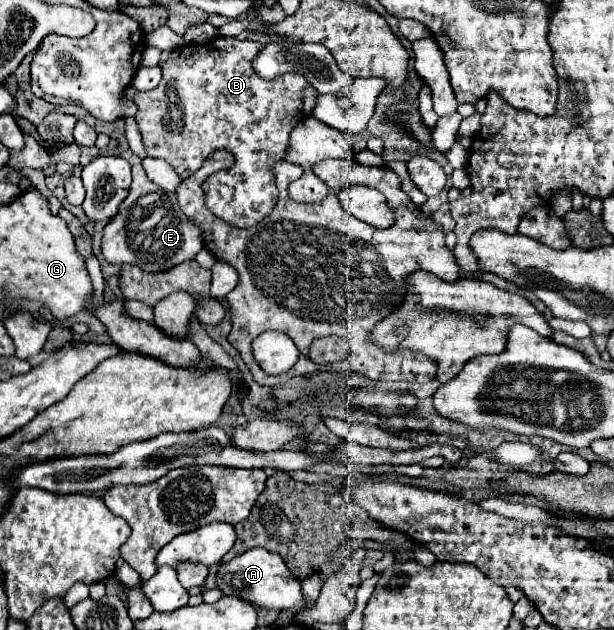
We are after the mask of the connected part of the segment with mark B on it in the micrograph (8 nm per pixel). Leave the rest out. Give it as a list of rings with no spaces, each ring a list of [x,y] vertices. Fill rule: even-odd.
[[[215,38],[209,44],[185,44],[169,54],[169,58],[161,64],[163,80],[155,90],[137,92],[135,104],[139,106],[135,120],[139,134],[143,138],[147,156],[163,158],[169,162],[181,178],[189,178],[195,174],[205,158],[215,150],[229,150],[235,156],[235,166],[211,175],[203,183],[207,192],[207,206],[211,212],[225,222],[247,228],[259,224],[277,202],[277,186],[273,184],[273,174],[269,168],[283,160],[289,132],[297,126],[299,120],[309,116],[313,104],[317,100],[317,92],[311,84],[293,72],[277,76],[273,80],[263,80],[253,70],[253,58],[263,50],[261,42],[239,42],[237,38]]]

